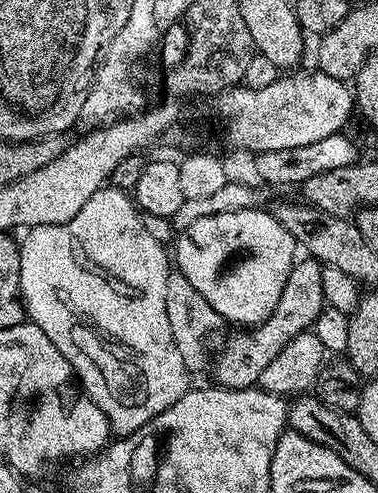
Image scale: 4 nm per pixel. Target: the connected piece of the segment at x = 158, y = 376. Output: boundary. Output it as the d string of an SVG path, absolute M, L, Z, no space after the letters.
M106 185L83 205L71 217L71 221L60 223L59 225L43 225L42 227L30 227L24 232L25 240L20 240L21 260L19 261L19 299L24 304L26 316L31 317L31 322L39 325L47 337L51 337L51 345L67 357L67 361L73 367L73 373L77 377L77 382L81 385L81 390L91 397L103 409L103 413L109 419L109 430L114 436L124 437L134 435L140 427L147 425L159 413L163 413L179 397L183 397L185 391L190 390L191 372L183 365L183 357L179 357L179 349L175 349L175 337L171 337L171 321L167 321L167 277L171 270L171 255L167 252L166 244L160 243L151 237L146 227L147 219L140 207L137 206L132 194L128 190L121 190L112 185Z

